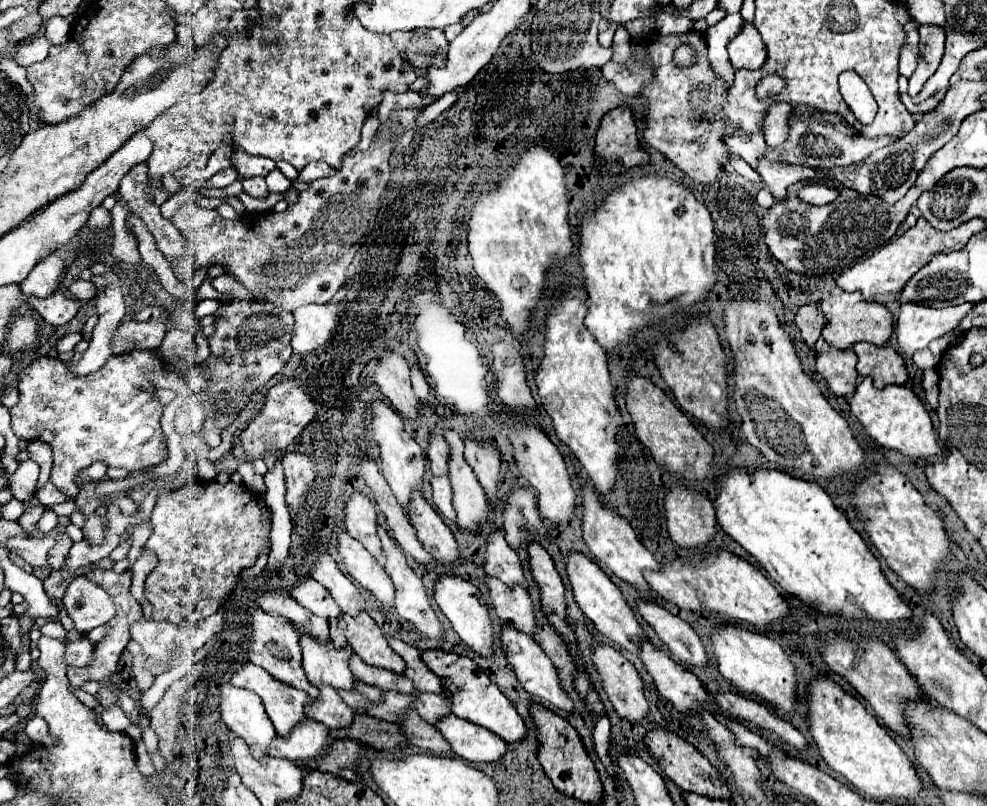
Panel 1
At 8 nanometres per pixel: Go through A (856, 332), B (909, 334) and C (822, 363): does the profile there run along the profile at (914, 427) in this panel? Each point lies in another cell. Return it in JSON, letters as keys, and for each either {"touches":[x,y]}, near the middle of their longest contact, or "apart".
{"A":"apart","B":"apart","C":{"touches":[855,387]}}

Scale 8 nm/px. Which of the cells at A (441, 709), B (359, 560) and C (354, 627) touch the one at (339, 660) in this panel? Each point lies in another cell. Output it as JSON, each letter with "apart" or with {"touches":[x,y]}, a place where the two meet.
{"A":"apart","B":"apart","C":{"touches":[341,648]}}

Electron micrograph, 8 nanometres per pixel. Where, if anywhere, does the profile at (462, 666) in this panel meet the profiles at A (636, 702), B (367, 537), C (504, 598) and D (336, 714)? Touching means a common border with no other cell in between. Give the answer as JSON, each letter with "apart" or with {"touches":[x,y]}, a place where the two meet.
{"A":"apart","B":"apart","C":"apart","D":"apart"}

